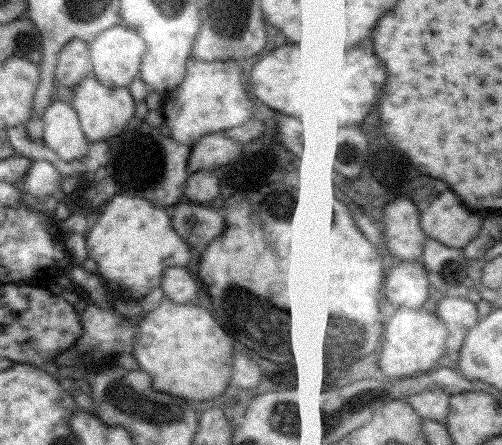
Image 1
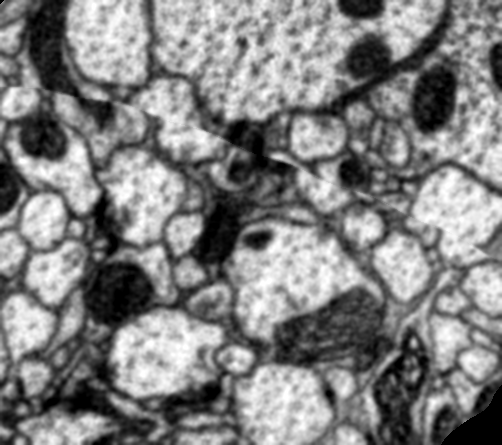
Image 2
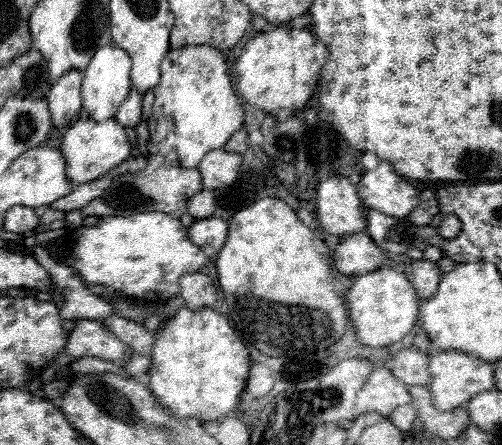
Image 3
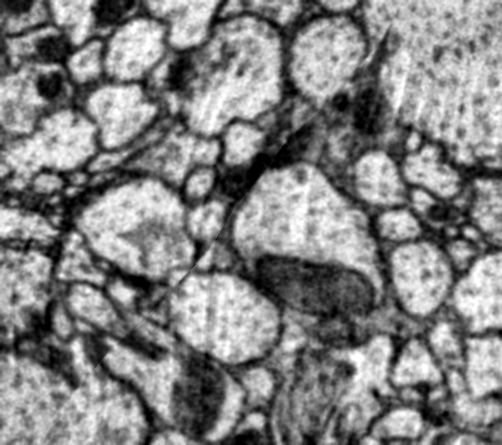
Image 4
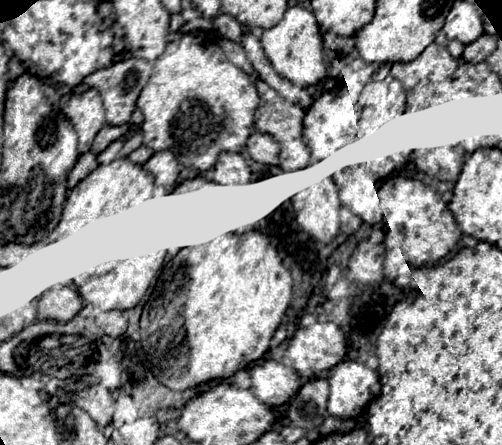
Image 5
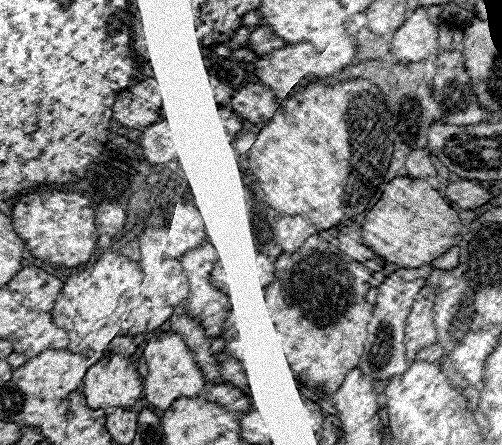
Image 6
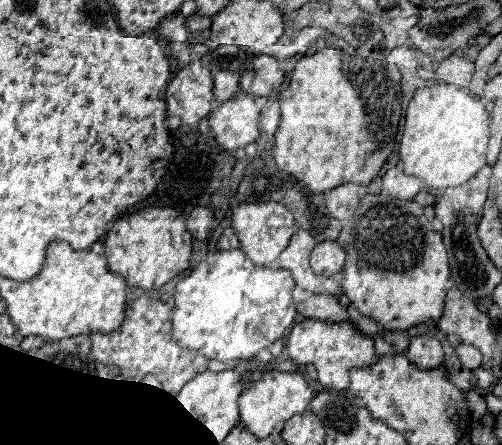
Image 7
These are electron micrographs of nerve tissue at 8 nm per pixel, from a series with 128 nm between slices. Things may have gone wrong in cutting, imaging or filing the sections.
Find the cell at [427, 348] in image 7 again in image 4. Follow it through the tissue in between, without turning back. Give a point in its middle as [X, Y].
[46, 184]

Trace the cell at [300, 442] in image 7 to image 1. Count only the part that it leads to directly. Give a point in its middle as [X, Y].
[75, 61]

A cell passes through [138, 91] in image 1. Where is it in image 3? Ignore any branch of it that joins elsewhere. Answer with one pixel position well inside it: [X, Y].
[132, 110]

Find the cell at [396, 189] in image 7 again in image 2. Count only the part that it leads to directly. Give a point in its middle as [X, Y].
[236, 358]

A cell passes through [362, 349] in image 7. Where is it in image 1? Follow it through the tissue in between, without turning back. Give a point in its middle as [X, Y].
[99, 112]

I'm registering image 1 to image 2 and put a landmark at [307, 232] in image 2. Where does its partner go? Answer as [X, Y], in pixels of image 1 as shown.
[365, 245]

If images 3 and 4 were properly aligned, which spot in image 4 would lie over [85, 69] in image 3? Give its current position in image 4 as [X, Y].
[107, 42]

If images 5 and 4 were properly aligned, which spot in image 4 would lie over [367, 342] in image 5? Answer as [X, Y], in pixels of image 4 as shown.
[394, 128]

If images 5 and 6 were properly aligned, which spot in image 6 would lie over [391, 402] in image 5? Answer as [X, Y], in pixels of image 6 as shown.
[108, 91]

